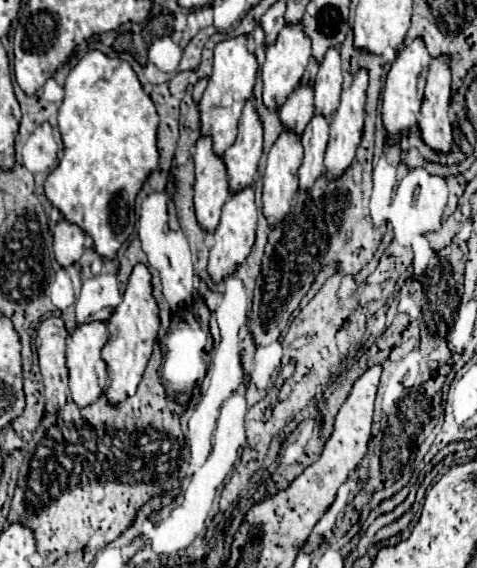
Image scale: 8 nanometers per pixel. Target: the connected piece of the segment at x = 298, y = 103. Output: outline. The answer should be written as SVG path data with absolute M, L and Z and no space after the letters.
M300 81L280 107L280 121L286 129L302 133L312 115L314 115L314 89L310 83Z

